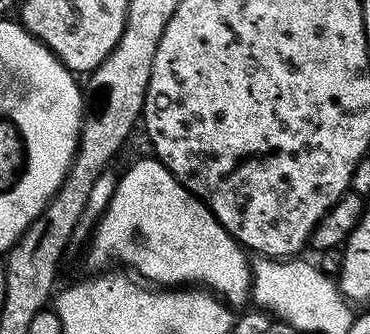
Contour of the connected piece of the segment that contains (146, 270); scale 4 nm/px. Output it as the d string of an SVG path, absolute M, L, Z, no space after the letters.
M156 158L148 159L149 160L135 161L125 173L123 171L120 173L117 185L115 186L114 196L110 200L109 208L103 213L101 220L97 224L96 231L92 234L91 247L93 246L93 249L89 252L90 258L97 264L105 264L108 260L117 259L119 263L126 264L126 266L121 266L124 266L126 269L134 268L134 270L129 270L136 273L142 281L148 282L153 286L200 286L202 289L216 294L229 306L241 303L244 298L246 300L251 288L251 264L250 261L245 261L246 253L243 251L241 245L238 244L237 241L234 240L233 235L217 221L213 211L205 205L194 192L187 190L173 177L171 170L167 170L167 166L163 166L160 160Z

